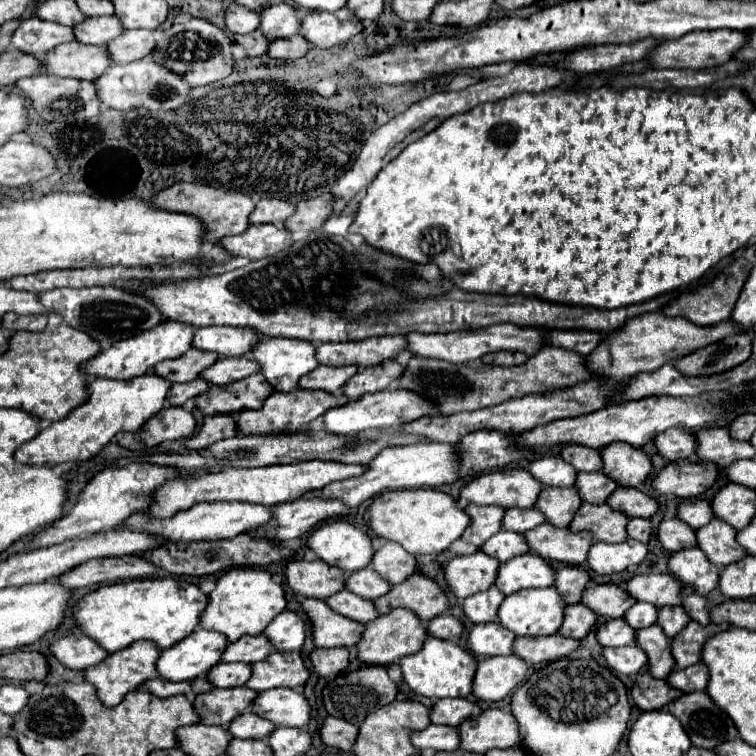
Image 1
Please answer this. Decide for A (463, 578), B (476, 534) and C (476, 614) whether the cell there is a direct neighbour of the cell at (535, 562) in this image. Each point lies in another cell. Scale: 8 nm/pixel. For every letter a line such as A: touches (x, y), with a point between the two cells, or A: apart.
A: touches (495, 575)
B: apart
C: touches (499, 590)

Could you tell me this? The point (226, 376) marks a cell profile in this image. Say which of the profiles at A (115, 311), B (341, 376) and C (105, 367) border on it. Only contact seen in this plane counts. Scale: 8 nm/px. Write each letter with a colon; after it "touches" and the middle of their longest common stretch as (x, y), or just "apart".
A: apart
B: apart
C: apart

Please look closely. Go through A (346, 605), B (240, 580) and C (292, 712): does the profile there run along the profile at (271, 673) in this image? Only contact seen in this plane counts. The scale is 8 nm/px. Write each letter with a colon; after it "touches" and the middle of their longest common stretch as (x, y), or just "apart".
A: apart
B: apart
C: touches (280, 687)

